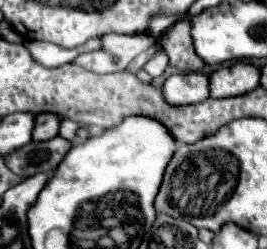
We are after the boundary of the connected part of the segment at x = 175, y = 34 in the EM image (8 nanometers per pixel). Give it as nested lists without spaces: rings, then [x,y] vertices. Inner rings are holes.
[[[179,21],[165,37],[163,47],[169,55],[169,61],[173,67],[181,71],[203,71],[207,65],[205,61],[195,53],[193,37],[191,37],[191,23]]]

